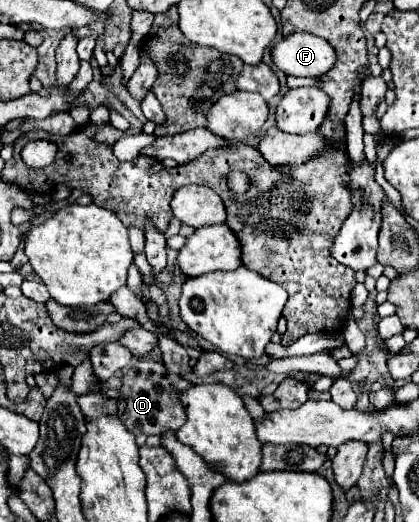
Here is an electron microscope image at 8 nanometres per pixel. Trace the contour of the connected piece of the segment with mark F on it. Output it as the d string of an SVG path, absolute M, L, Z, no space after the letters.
M292 33L272 47L274 65L286 75L320 77L336 63L336 51L326 39L312 33Z

